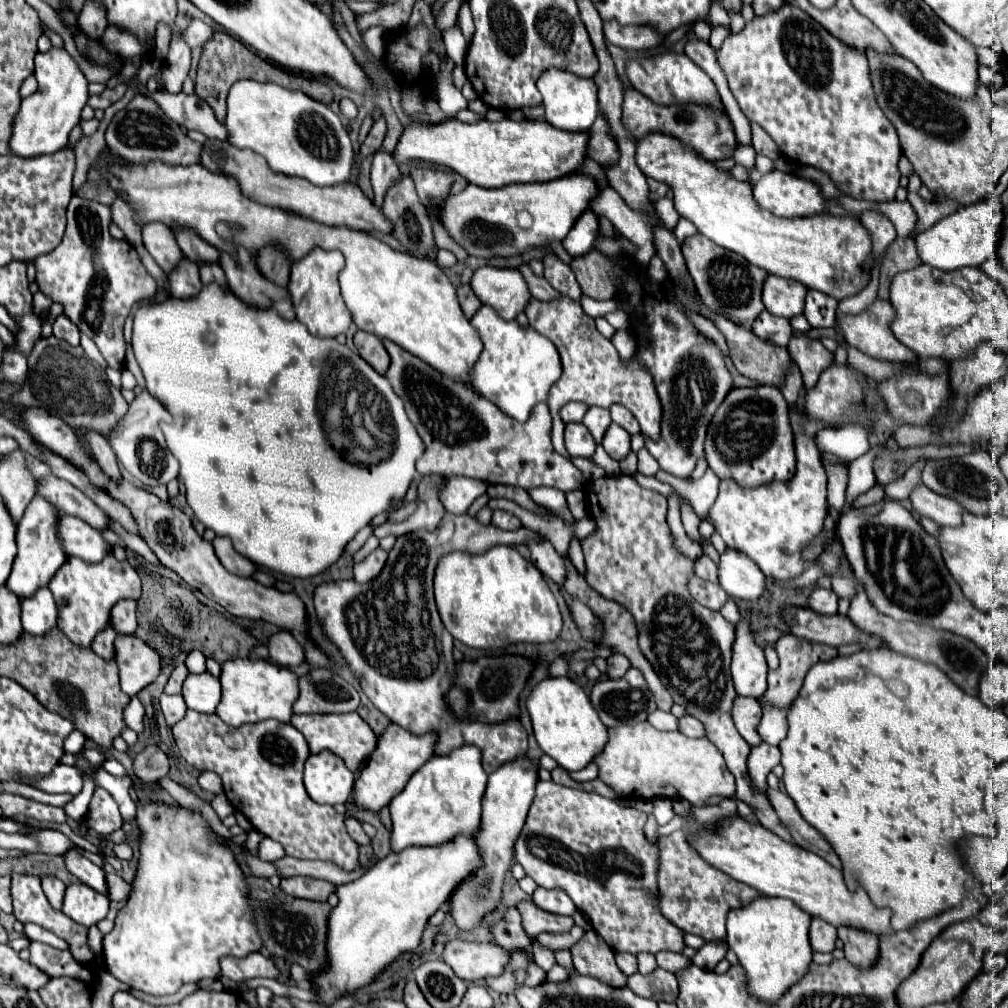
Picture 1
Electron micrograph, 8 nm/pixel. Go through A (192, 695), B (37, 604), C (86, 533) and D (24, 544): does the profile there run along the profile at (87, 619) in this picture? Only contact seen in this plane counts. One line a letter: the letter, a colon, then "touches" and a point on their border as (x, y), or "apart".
A: apart
B: touches (55, 603)
C: touches (89, 562)
D: touches (56, 571)

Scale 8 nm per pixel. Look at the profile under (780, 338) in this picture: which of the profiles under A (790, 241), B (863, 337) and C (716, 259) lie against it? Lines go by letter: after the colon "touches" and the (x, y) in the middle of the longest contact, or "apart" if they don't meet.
A: apart
B: apart
C: touches (755, 318)

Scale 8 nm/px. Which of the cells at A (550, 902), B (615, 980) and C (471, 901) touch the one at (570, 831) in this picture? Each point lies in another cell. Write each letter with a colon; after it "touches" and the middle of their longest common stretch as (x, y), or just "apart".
A: touches (563, 891)
B: touches (603, 940)
C: touches (526, 818)

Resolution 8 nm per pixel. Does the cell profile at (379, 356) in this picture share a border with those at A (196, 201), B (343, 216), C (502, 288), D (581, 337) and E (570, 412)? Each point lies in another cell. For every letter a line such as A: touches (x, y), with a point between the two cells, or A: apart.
A: touches (369, 333)
B: apart
C: apart
D: apart
E: apart

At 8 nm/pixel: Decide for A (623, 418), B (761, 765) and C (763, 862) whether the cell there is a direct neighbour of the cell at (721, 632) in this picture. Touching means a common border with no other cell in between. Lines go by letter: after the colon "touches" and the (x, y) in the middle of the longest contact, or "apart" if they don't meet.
A: apart
B: touches (749, 776)
C: touches (772, 831)

